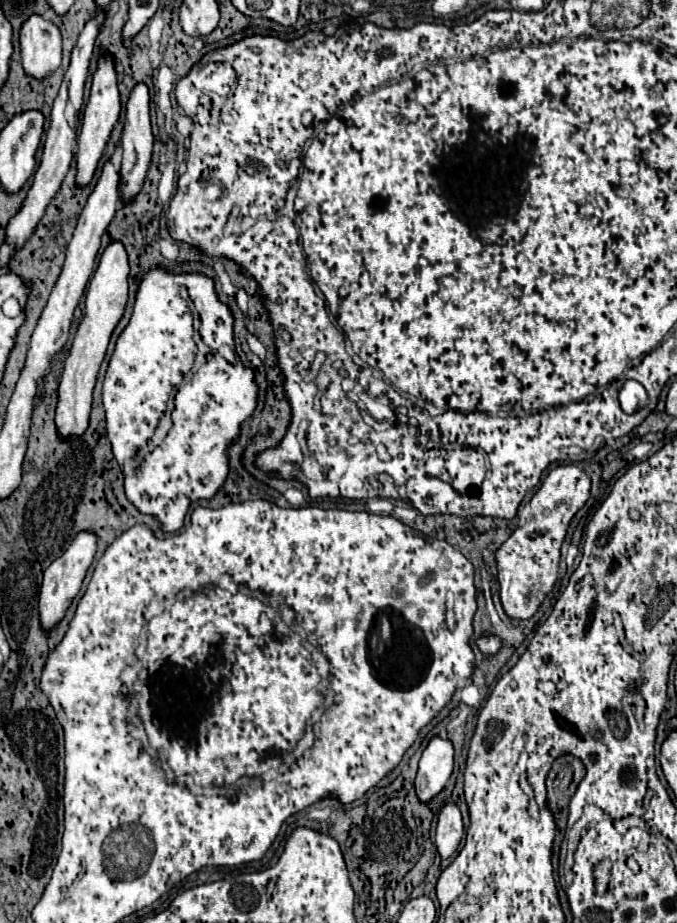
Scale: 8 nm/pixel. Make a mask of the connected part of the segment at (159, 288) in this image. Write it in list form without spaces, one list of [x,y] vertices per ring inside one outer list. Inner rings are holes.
[[[155,268],[155,270],[147,272],[145,278],[143,278],[141,284],[139,284],[137,302],[135,302],[135,308],[133,308],[129,326],[127,326],[127,328],[121,332],[121,336],[117,338],[115,352],[113,352],[113,356],[111,356],[111,360],[109,360],[107,374],[105,374],[102,387],[102,402],[103,406],[105,406],[105,414],[107,414],[107,434],[109,434],[109,440],[111,440],[111,446],[113,446],[113,454],[115,454],[115,458],[117,458],[117,462],[123,466],[123,472],[125,472],[125,494],[127,494],[127,498],[129,498],[143,514],[153,514],[155,518],[159,518],[159,522],[163,524],[163,530],[165,530],[165,532],[177,532],[177,530],[183,526],[183,518],[185,518],[185,514],[187,514],[187,510],[189,510],[189,504],[191,504],[193,500],[211,498],[211,496],[221,488],[221,484],[225,482],[227,472],[229,472],[229,466],[227,466],[227,446],[239,436],[239,430],[241,430],[243,420],[249,418],[249,416],[253,414],[255,406],[257,406],[257,384],[253,382],[253,370],[245,368],[243,364],[233,366],[233,364],[229,364],[227,360],[223,360],[219,354],[209,356],[207,364],[191,378],[191,382],[187,382],[187,384],[181,386],[183,376],[191,370],[191,366],[193,366],[193,356],[197,354],[197,346],[193,346],[193,342],[195,342],[195,340],[193,340],[193,316],[191,316],[191,310],[189,310],[187,300],[181,298],[181,288],[187,288],[189,298],[193,300],[195,310],[197,310],[199,316],[201,316],[201,338],[203,338],[203,342],[207,342],[207,344],[209,344],[211,348],[215,348],[215,350],[217,350],[219,346],[223,346],[223,344],[233,344],[233,316],[231,316],[231,310],[229,310],[225,304],[219,302],[211,278],[207,278],[207,276],[203,276],[203,274],[179,274],[179,276],[175,276],[175,274],[169,274],[169,272],[163,270],[163,268]],[[171,396],[173,396],[173,402],[175,402],[175,408],[173,408],[173,414],[171,414],[171,416],[173,416],[173,426],[171,426],[169,434],[165,436],[165,440],[163,440],[157,448],[153,448],[151,452],[147,452],[145,448],[147,448],[149,440],[153,438],[155,430],[159,428],[161,418],[165,416],[165,408],[167,408]]]

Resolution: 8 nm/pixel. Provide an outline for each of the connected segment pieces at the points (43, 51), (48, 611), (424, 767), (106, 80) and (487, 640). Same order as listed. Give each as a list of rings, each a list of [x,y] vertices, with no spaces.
[[[29,16],[19,34],[21,62],[27,76],[43,80],[61,64],[61,32],[59,28],[41,18]]]
[[[81,530],[81,534],[77,534],[77,538],[73,538],[71,546],[57,560],[53,560],[49,564],[49,568],[43,574],[43,586],[41,586],[41,594],[39,594],[39,614],[41,614],[43,628],[55,626],[65,616],[67,606],[71,604],[73,596],[81,588],[85,572],[95,558],[95,552],[97,552],[97,534],[93,534],[91,530]]]
[[[435,736],[425,748],[419,760],[419,772],[415,780],[417,798],[421,802],[433,800],[447,784],[453,772],[453,746],[449,740]]]
[[[103,54],[99,64],[97,64],[97,72],[93,76],[93,88],[91,88],[91,96],[89,102],[85,106],[83,112],[83,122],[81,122],[81,134],[79,134],[79,152],[77,152],[77,176],[75,176],[75,186],[77,188],[85,188],[95,170],[97,164],[105,152],[105,146],[111,138],[111,132],[119,120],[119,112],[121,112],[121,102],[119,102],[119,90],[117,90],[117,76],[115,76],[115,68],[113,62],[109,58],[109,54]]]
[[[485,636],[477,640],[477,646],[483,654],[495,654],[501,648],[501,640],[497,636]]]

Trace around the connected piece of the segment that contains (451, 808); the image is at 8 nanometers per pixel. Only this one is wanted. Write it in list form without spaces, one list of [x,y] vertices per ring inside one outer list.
[[[445,804],[443,810],[439,812],[439,822],[437,822],[437,834],[435,834],[435,844],[439,850],[441,858],[449,858],[455,854],[455,850],[461,844],[463,838],[463,822],[461,822],[461,812],[455,804]]]

